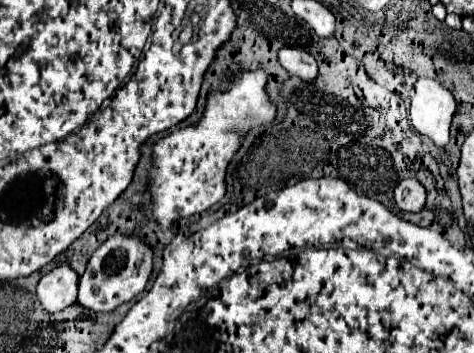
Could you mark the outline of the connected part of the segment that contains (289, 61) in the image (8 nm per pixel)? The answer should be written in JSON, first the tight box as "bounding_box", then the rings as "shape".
{"bounding_box":[278,48,318,80],"shape":[[[280,48],[278,62],[288,70],[288,74],[296,74],[302,80],[314,80],[318,76],[318,66],[312,54],[298,48]]]}

